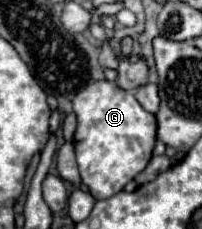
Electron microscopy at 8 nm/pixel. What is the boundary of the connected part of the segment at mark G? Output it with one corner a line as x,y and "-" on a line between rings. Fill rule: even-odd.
108,80
82,88
74,96
74,112
78,116
74,146
80,178
96,200
114,196
146,168
156,142
156,116
146,112
134,94

